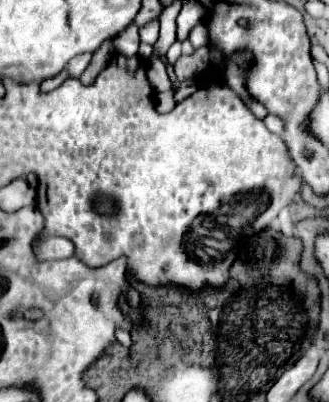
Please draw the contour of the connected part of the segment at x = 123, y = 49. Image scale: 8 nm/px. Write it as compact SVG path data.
M129 25L123 33L117 35L117 39L113 39L113 47L117 53L123 53L125 57L133 57L137 55L137 47L139 47L139 29L135 25Z

